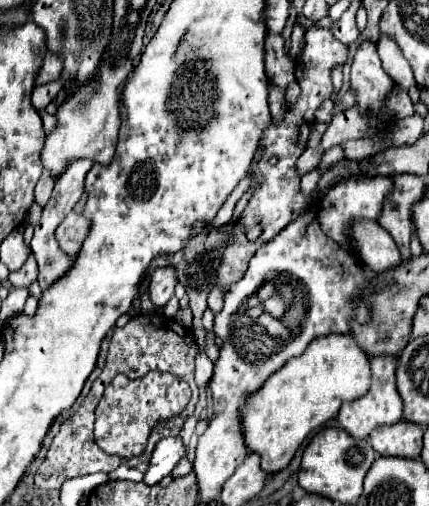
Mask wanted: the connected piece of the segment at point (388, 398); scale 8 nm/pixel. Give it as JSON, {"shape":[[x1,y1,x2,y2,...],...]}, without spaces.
{"shape":[[371,356,371,376,373,376,373,382,371,382,371,388,369,392,359,398,359,400,353,400,353,402,345,402,339,410,339,422,341,426,357,440,361,438,369,438,371,430,381,426,381,424,395,424,401,420,403,416,403,402,401,402,401,396,397,394,397,388,395,388,395,356]]}

